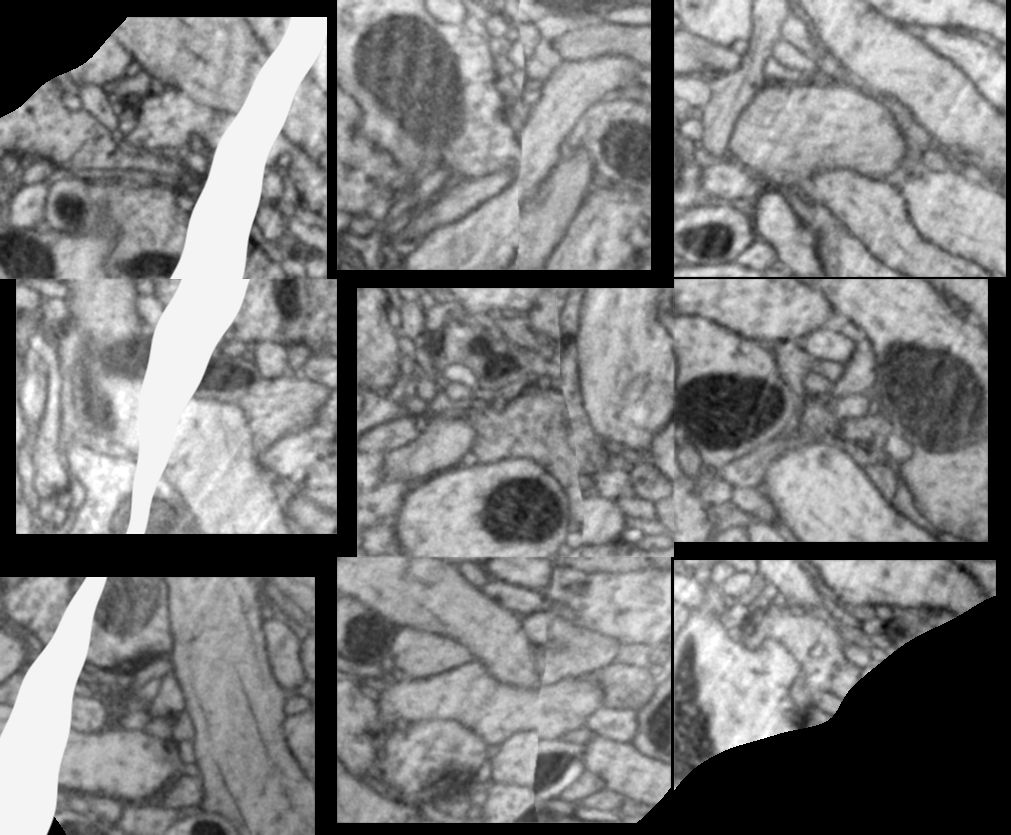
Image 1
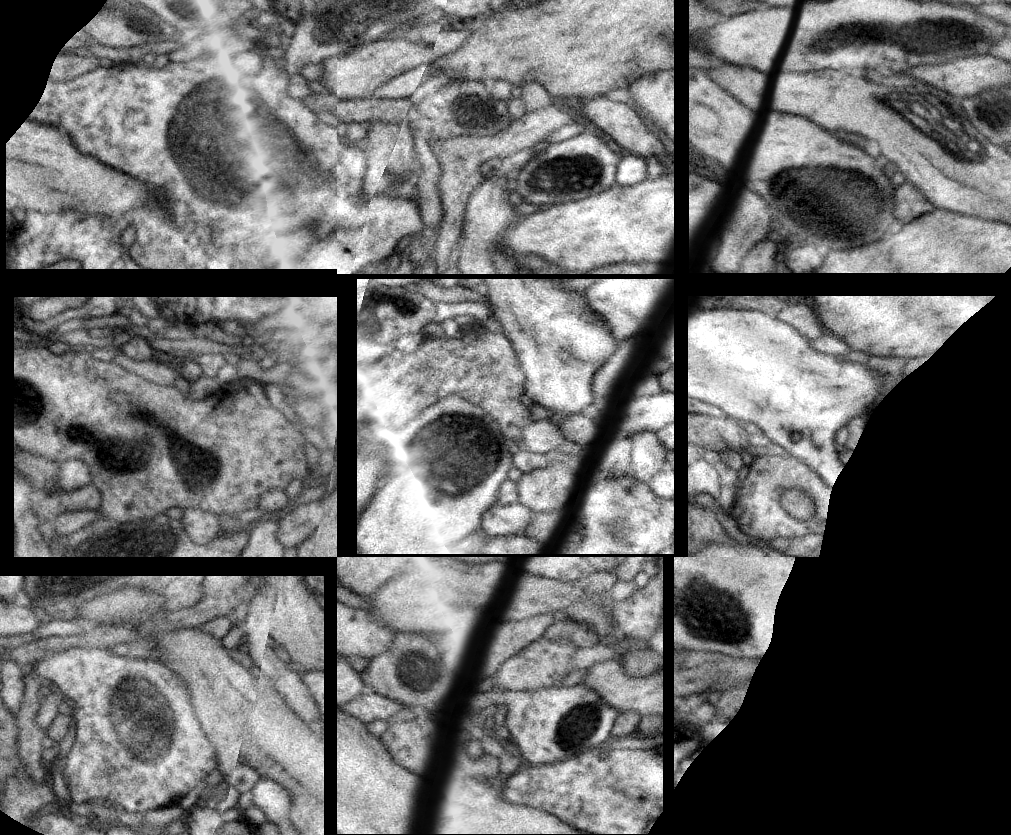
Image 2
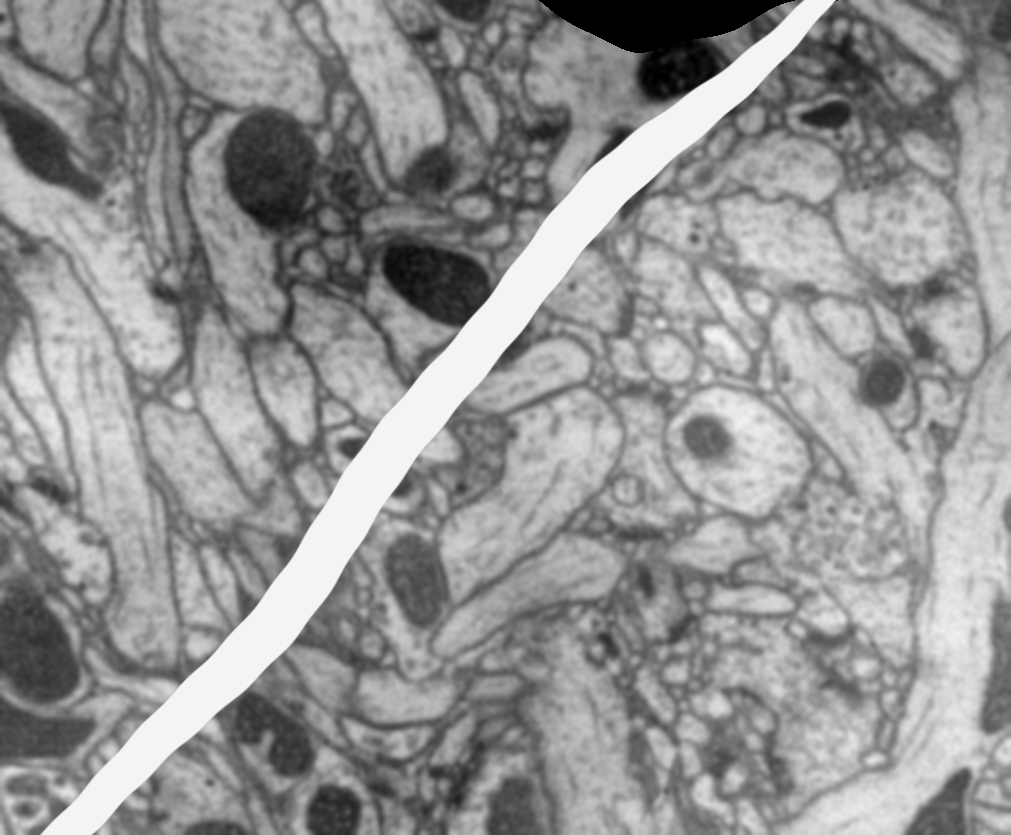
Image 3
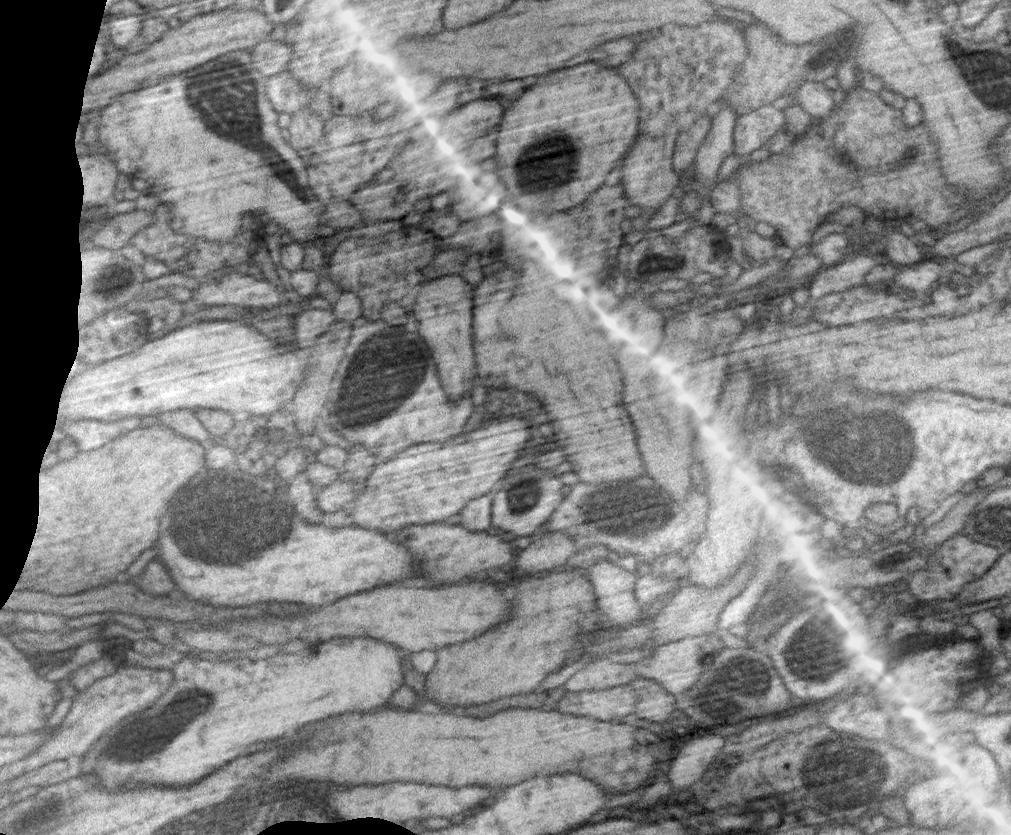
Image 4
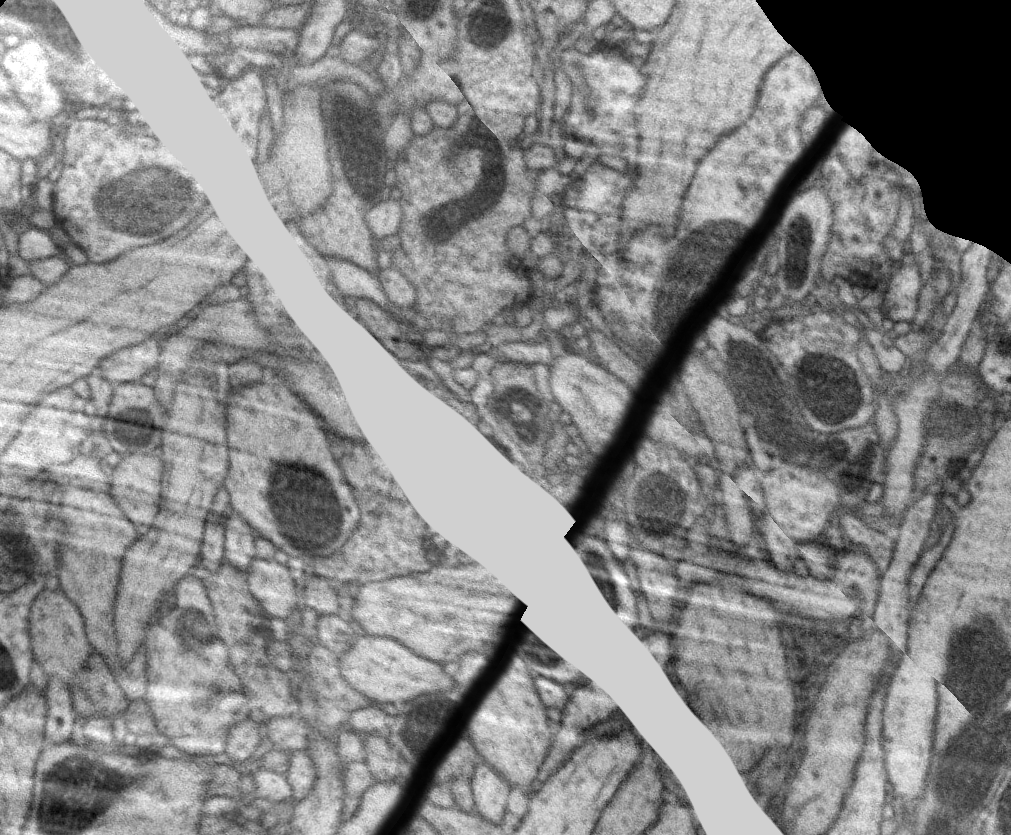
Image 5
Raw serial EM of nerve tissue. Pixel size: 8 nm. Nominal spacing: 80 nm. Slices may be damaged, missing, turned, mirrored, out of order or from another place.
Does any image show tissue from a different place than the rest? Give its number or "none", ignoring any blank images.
none

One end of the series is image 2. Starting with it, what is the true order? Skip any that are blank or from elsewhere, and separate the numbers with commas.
2, 5, 1, 4, 3

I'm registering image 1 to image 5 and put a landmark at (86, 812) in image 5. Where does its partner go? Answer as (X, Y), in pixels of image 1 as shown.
(697, 741)

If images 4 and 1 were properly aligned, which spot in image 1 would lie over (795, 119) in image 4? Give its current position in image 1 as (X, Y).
(296, 348)

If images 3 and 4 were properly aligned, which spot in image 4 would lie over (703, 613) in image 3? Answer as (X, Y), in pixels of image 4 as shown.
(710, 215)

